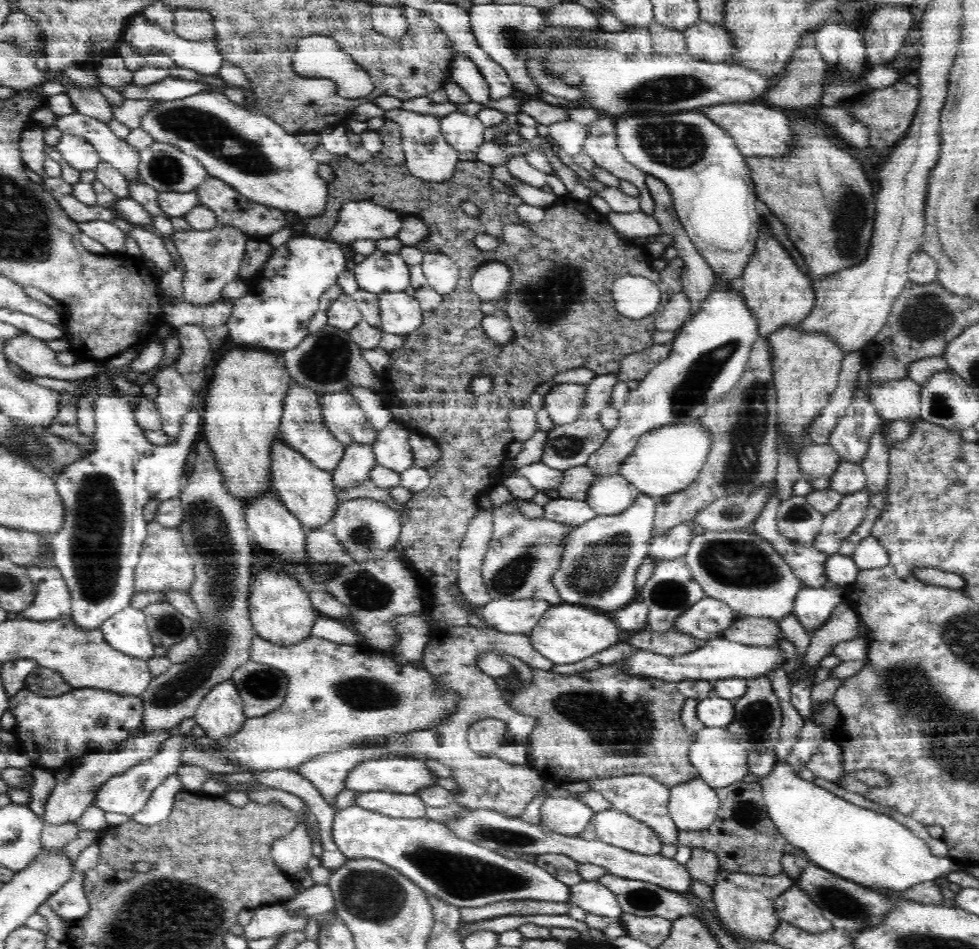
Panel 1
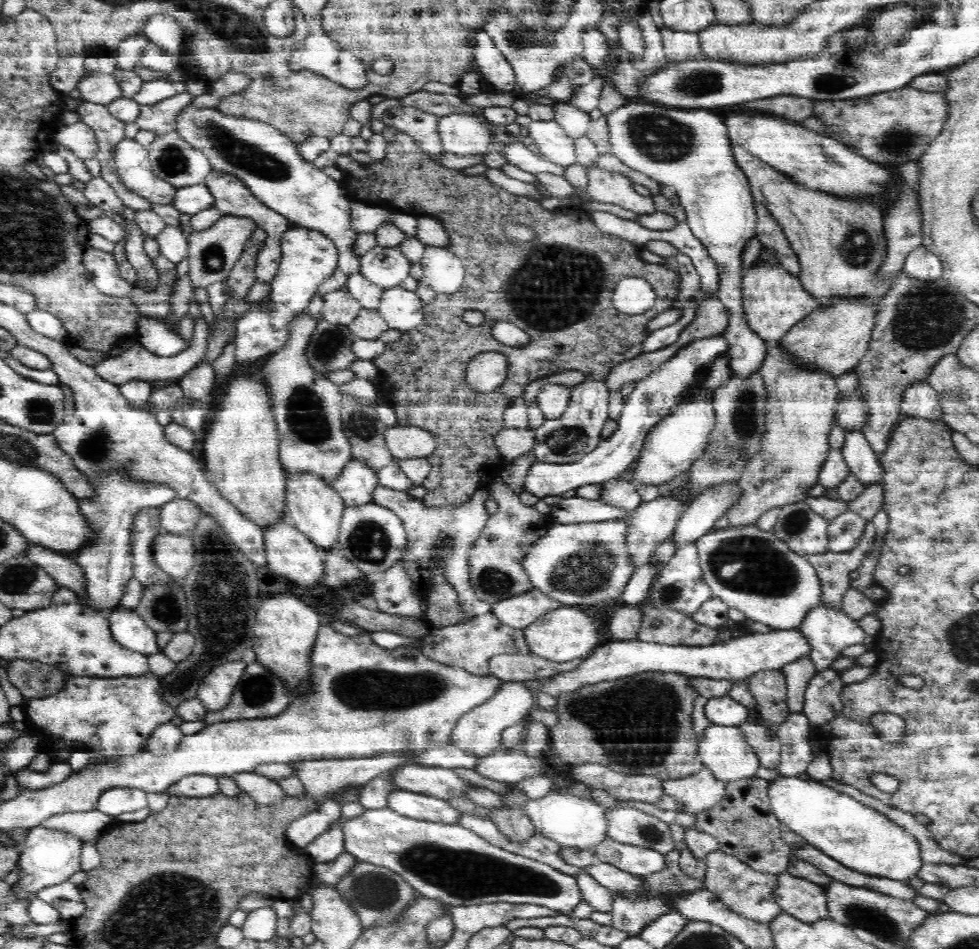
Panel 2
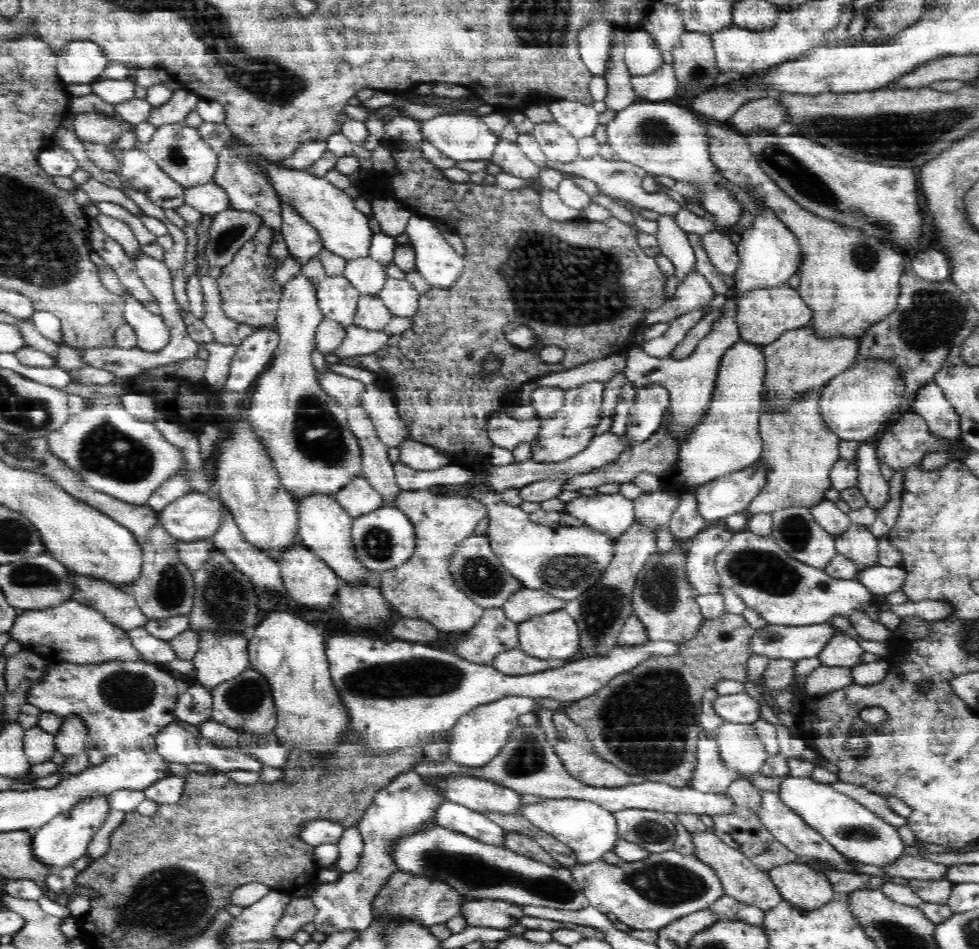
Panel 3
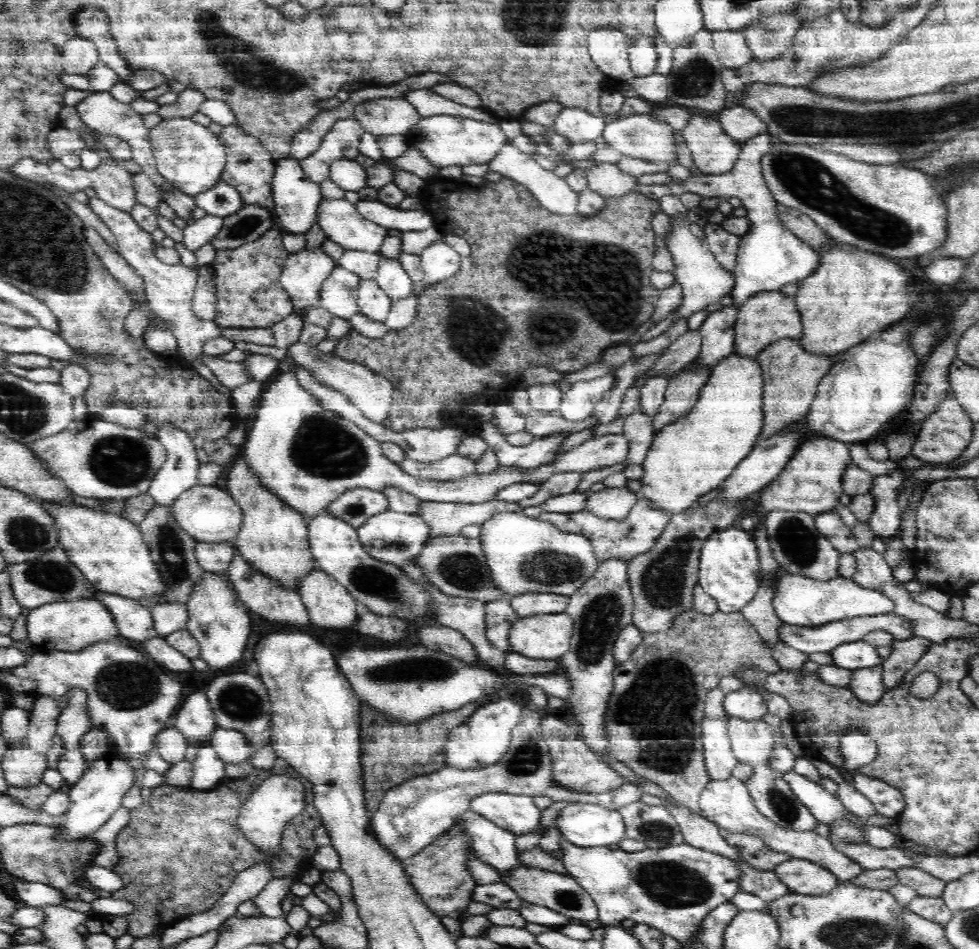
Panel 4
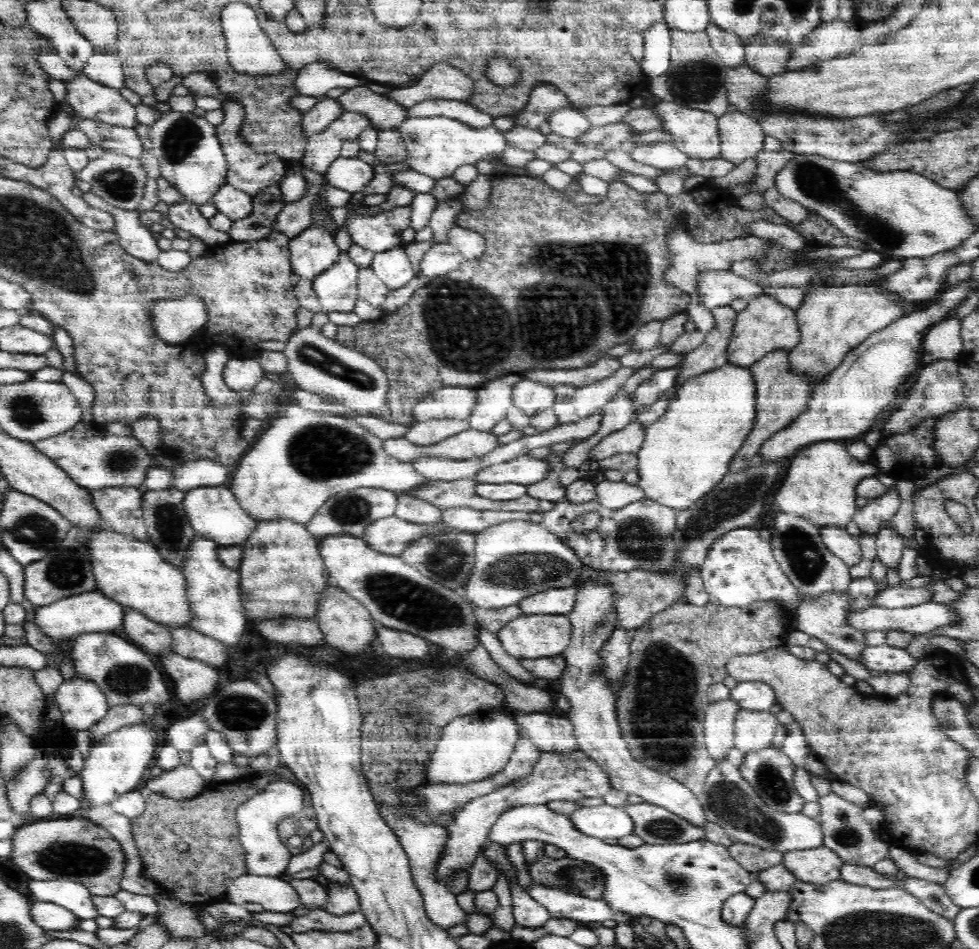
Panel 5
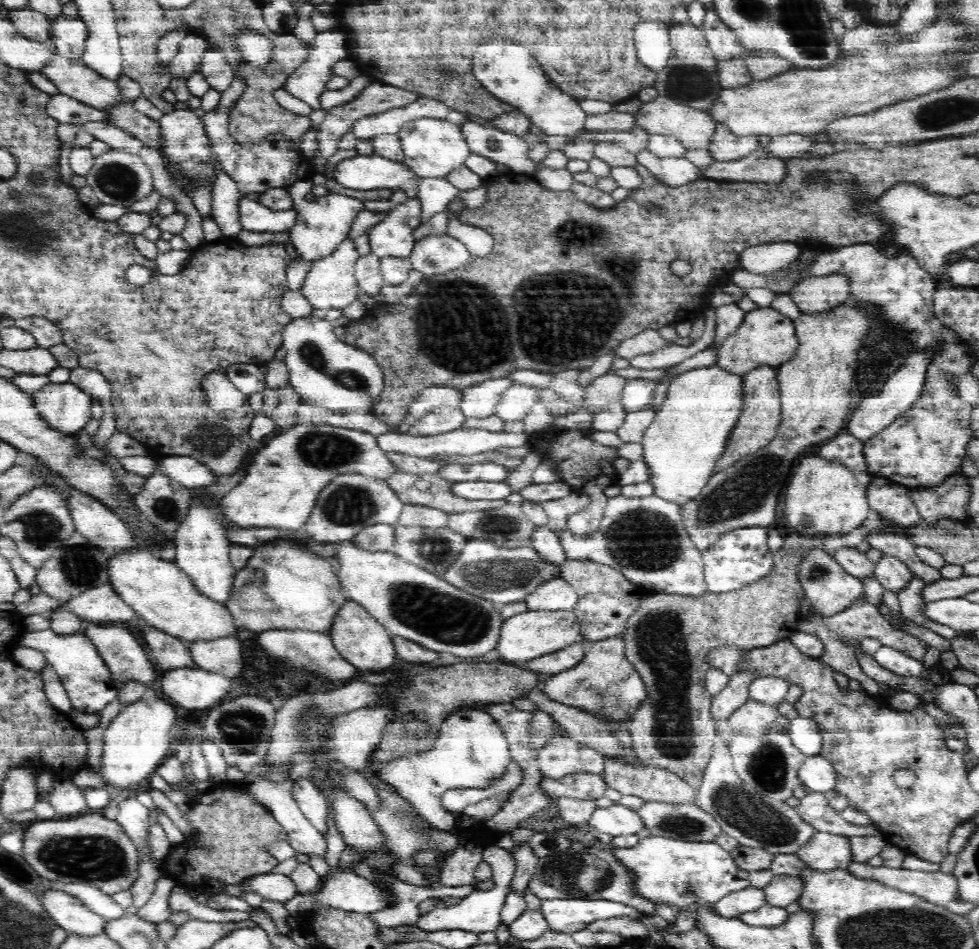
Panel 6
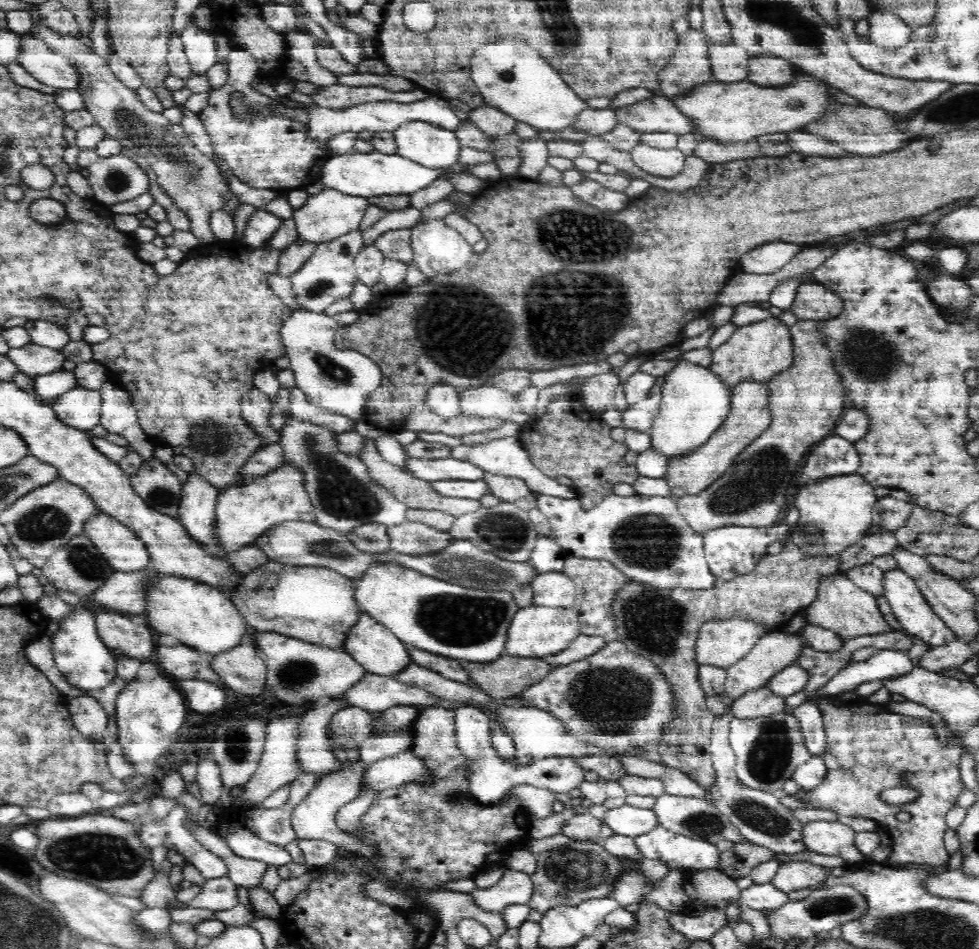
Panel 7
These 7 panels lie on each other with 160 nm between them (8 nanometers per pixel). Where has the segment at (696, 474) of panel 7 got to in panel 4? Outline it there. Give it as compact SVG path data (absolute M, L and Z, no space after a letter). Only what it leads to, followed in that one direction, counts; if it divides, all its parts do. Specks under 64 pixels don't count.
M780 339L776 343L765 346L756 356L763 378L763 424L759 438L770 438L773 434L786 428L786 426L802 420L810 412L811 404L816 396L816 390L823 376L828 374L828 370L834 364L833 356L822 356L807 354L799 346L799 340Z

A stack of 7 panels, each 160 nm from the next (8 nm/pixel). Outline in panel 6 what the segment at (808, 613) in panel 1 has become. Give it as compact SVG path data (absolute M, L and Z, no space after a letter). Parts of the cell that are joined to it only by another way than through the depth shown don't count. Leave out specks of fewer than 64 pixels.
M880 646L873 658L877 664L892 673L898 674L898 676L922 677L928 674L928 669L924 667L922 661L918 662L918 660L908 657L904 652L888 646Z

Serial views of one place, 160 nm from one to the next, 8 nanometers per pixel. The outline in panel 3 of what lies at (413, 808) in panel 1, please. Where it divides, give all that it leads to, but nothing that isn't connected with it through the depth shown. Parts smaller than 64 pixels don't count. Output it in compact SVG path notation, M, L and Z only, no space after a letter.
M452 802L438 808L436 821L436 826L462 832L489 846L504 846L508 836L508 831L490 820L488 816Z

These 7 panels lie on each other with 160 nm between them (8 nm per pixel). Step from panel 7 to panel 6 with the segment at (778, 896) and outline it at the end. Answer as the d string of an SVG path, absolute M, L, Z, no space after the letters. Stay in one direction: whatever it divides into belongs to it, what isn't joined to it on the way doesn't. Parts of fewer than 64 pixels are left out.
M752 886L726 894L724 898L720 898L712 909L716 913L720 913L722 917L729 919L738 919L744 912L754 912L758 908L762 908L766 904L763 889L754 888Z

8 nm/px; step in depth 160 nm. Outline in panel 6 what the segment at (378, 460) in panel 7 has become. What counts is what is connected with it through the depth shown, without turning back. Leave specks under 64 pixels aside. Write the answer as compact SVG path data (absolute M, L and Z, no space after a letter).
M396 472L386 482L396 492L404 505L422 505L450 513L493 511L508 504L502 500L472 500L452 493L452 481L439 478L436 474L414 474Z

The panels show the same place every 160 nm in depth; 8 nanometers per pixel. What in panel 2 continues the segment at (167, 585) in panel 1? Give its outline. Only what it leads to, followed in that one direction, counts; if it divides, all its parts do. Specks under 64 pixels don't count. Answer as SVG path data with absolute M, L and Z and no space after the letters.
M164 532L154 537L152 556L156 566L170 578L182 580L194 562L194 545L189 534L172 535Z

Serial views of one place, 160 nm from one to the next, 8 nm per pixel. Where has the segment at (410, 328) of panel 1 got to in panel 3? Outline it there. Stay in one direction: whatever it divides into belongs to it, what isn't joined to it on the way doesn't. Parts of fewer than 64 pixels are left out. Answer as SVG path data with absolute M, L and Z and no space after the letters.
M387 277L382 290L378 293L390 310L392 317L414 318L418 313L421 295L410 281Z

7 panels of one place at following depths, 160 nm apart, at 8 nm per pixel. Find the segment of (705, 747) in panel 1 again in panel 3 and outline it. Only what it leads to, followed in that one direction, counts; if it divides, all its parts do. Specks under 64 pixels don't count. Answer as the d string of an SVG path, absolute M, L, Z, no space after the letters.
M725 721L714 734L716 746L726 768L738 775L758 772L768 753L758 740L752 724L733 724Z

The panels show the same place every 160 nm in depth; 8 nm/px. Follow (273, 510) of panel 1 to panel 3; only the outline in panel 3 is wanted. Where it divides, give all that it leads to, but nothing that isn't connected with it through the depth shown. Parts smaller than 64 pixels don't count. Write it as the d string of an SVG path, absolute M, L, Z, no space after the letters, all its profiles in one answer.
M302 544L292 546L282 560L278 560L278 566L281 572L281 579L286 585L287 595L292 596L296 602L310 606L310 608L328 608L343 585L343 580L339 578L336 571L332 571L330 567L322 559L318 558L314 551L310 551L308 547Z

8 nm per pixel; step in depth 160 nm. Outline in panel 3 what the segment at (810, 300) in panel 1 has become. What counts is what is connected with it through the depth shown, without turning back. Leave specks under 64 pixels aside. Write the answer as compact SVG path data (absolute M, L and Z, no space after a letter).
M787 283L780 286L747 290L738 296L736 323L743 342L763 346L774 342L783 332L794 331L811 323L811 309L803 303L799 289Z

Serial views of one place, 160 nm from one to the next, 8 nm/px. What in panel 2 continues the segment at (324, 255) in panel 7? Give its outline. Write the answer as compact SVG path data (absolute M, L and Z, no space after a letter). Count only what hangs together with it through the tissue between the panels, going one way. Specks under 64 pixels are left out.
M340 288L334 292L328 292L323 297L323 319L336 325L350 325L363 310L362 305L356 301L347 288Z

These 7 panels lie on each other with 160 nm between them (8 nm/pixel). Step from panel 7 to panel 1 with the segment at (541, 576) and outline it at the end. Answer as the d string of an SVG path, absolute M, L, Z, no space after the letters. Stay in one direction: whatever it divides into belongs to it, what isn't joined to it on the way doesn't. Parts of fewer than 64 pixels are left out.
M502 597L478 608L478 616L485 624L502 632L528 635L551 606L549 601L536 597L522 600Z

